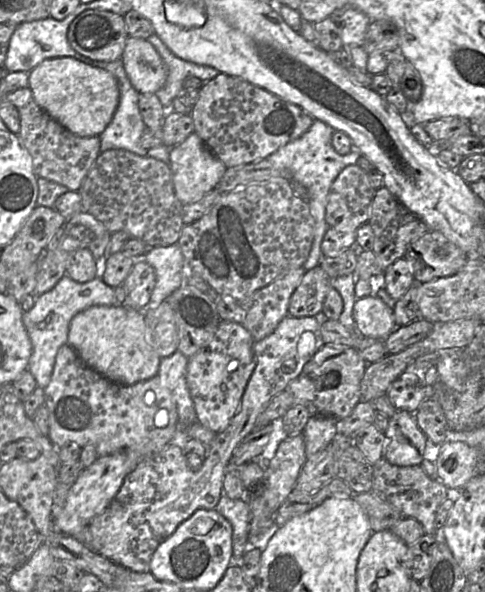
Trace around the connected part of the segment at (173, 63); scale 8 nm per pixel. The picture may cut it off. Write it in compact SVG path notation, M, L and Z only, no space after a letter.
M156 33L146 40L155 47L167 67L166 82L163 87L155 93L163 106L164 118L173 112L173 101L182 93L186 78L194 76L203 82L207 82L220 74L220 72L213 67L199 65L177 57Z

